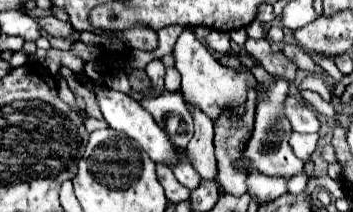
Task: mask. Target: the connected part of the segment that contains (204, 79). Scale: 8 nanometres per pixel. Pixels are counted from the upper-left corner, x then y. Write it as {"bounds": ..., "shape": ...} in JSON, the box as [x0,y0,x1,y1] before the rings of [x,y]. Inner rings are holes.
{"bounds":[174,31,256,119],"shape":[[[184,31],[174,45],[174,67],[180,71],[182,87],[180,93],[186,101],[200,107],[212,119],[218,119],[224,111],[230,111],[234,119],[240,119],[244,113],[244,101],[250,87],[256,87],[256,79],[252,73],[236,73],[230,67],[218,63],[208,49],[194,37],[192,31]]]}

